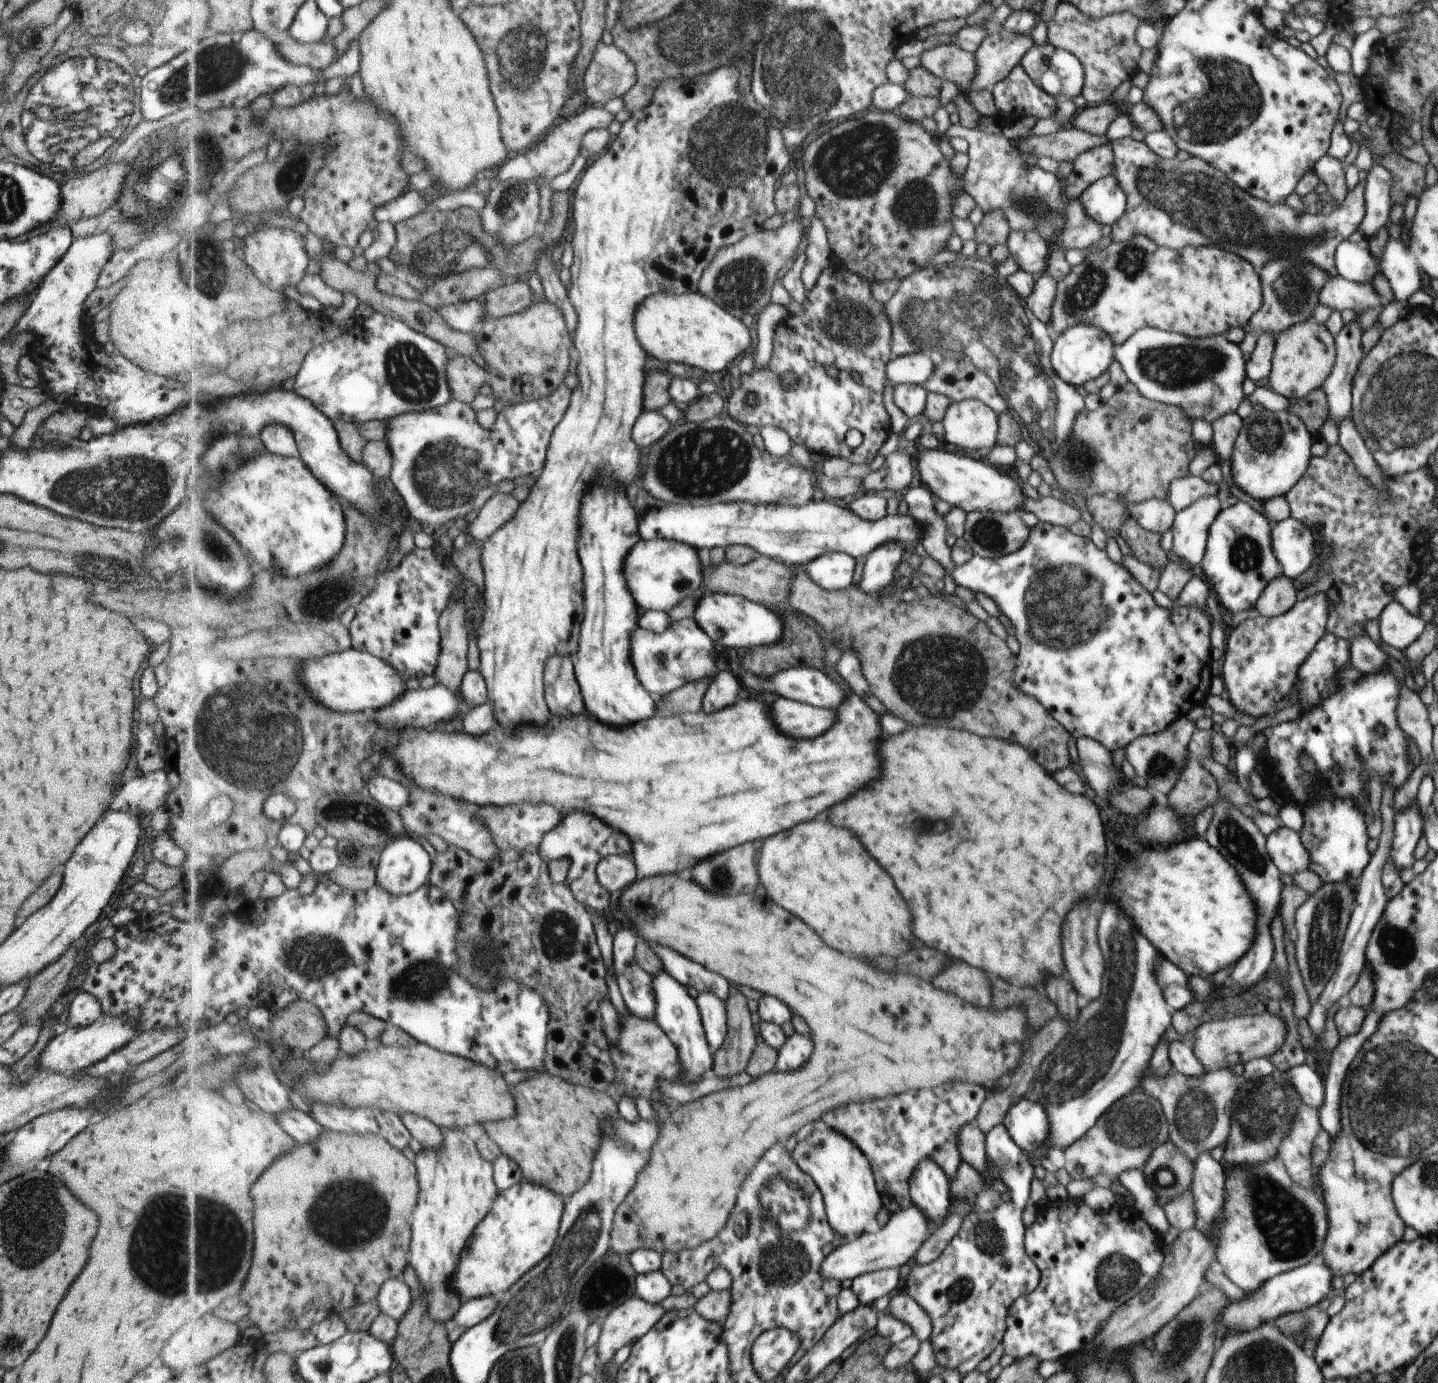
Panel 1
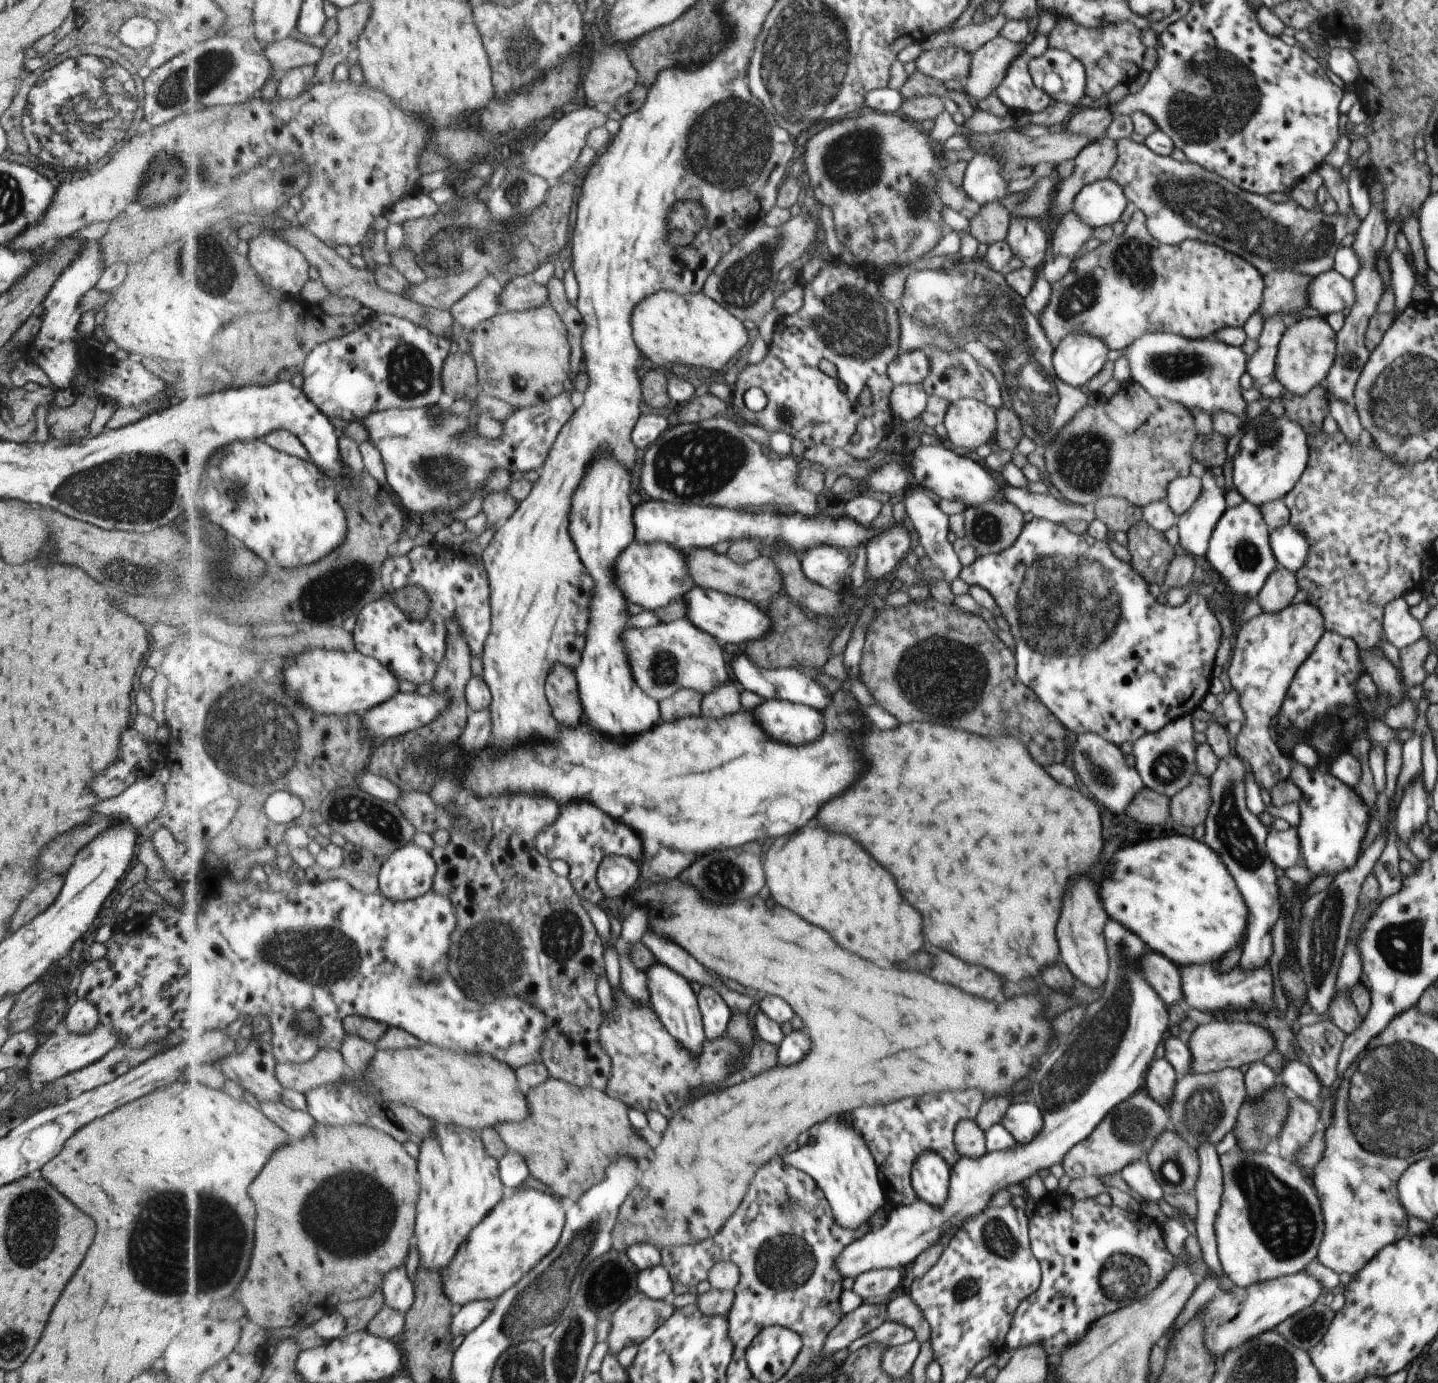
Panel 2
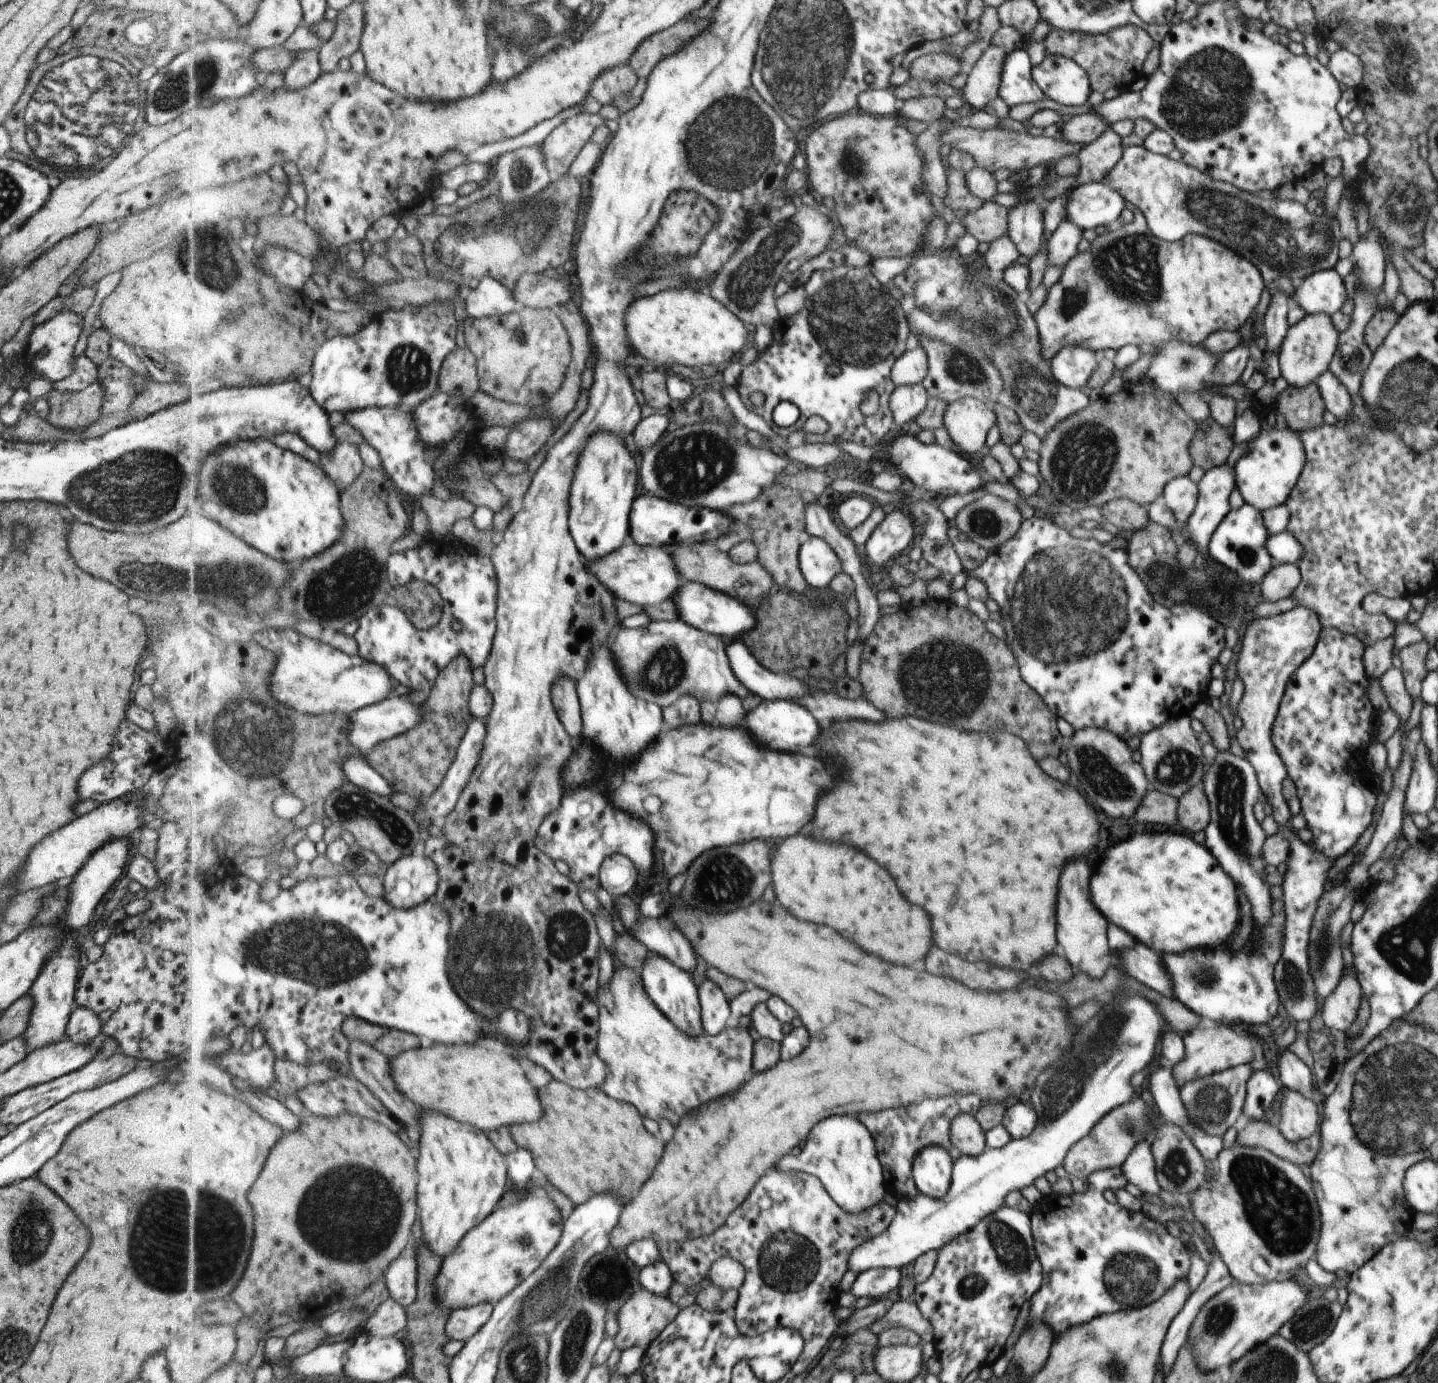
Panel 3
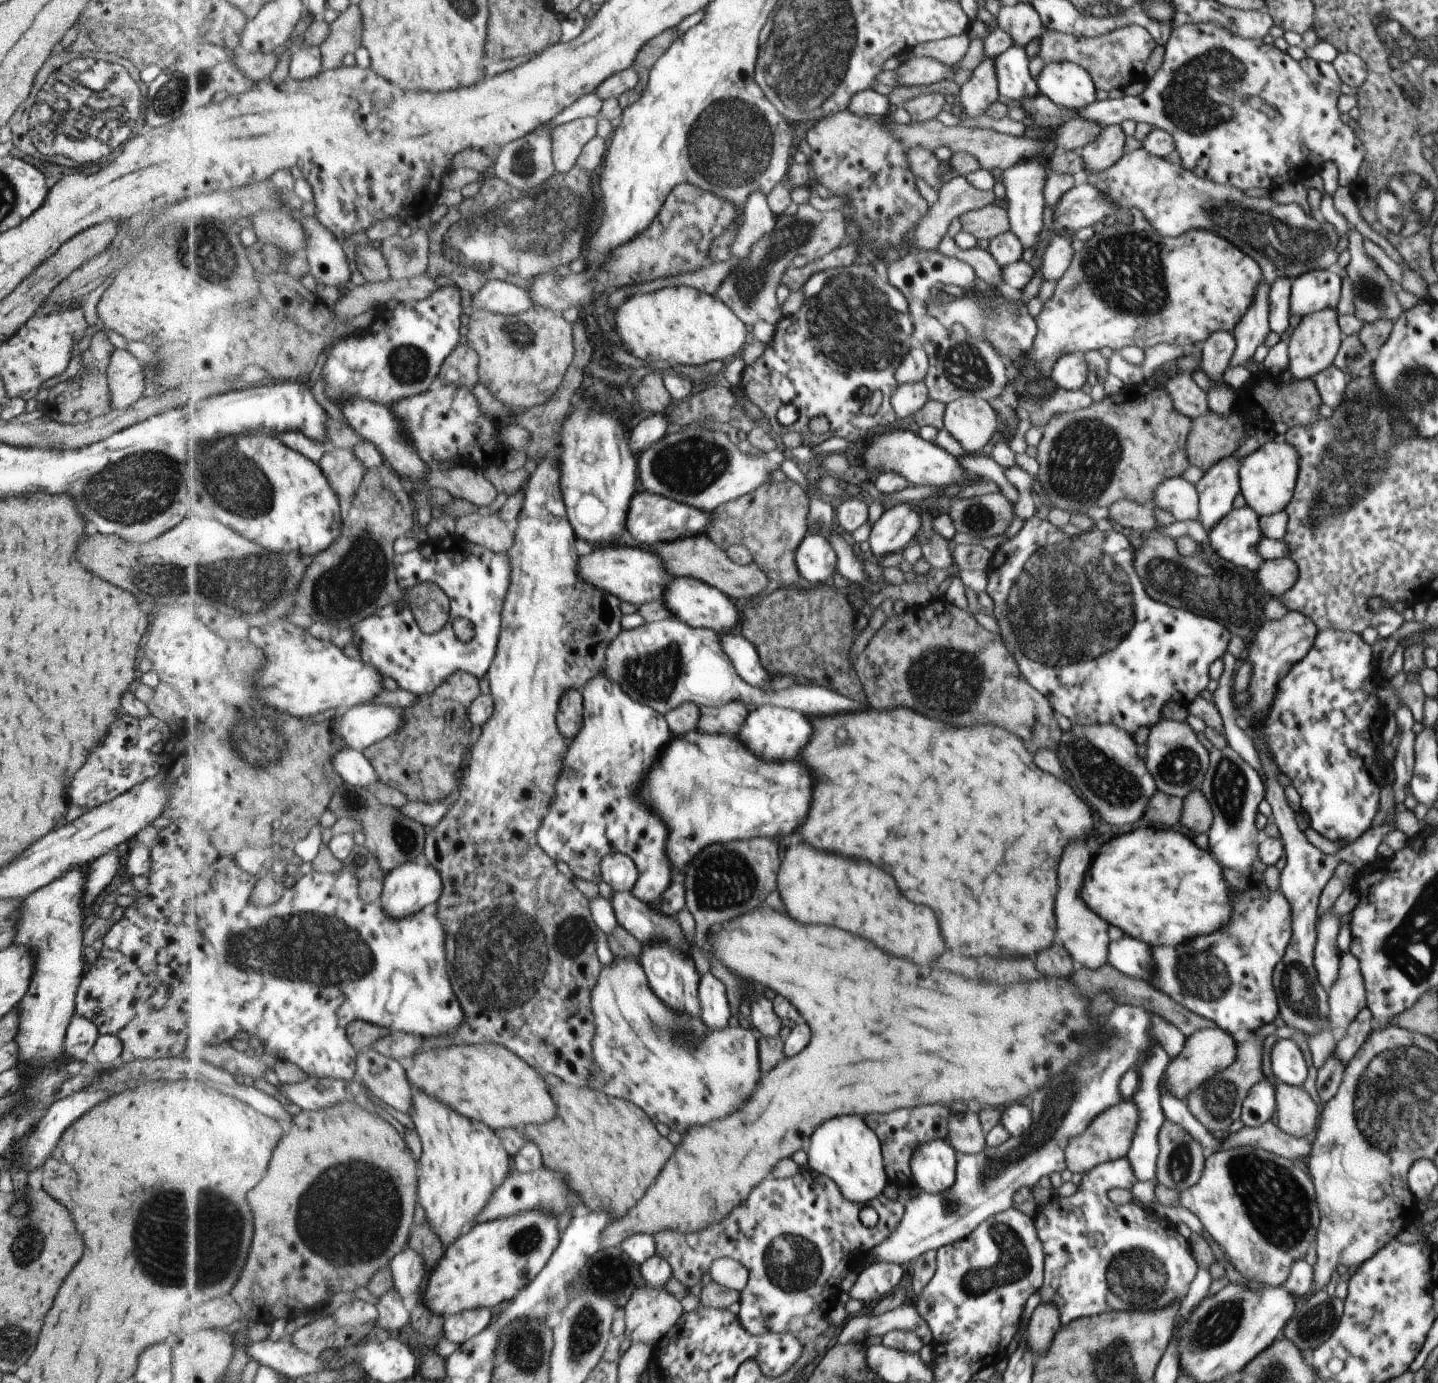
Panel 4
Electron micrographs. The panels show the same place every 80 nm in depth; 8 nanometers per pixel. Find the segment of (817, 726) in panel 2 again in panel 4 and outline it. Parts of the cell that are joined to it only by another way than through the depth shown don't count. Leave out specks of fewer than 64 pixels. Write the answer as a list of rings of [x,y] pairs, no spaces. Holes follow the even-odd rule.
[[[768,704],[757,708],[751,712],[746,726],[740,732],[744,744],[748,744],[748,748],[756,748],[756,752],[760,752],[760,756],[764,756],[764,760],[794,760],[800,756],[800,750],[804,744],[810,744],[814,734],[814,726],[810,722],[810,718],[794,708],[780,708]]]

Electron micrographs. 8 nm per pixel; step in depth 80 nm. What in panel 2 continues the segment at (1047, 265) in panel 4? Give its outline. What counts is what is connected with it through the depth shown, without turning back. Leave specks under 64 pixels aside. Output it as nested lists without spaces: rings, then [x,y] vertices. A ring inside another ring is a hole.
[[[1073,209],[1049,232],[1049,253],[1069,257],[1071,260],[1084,252],[1084,246],[1093,238],[1094,228],[1088,226]]]

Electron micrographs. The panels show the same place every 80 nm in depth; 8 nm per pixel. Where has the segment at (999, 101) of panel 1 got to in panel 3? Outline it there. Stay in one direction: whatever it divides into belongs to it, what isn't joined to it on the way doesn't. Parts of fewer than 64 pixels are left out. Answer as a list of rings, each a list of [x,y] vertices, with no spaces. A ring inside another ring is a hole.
[[[1026,47],[1011,51],[1005,57],[998,94],[1009,109],[1044,99],[1043,90],[1032,76],[1032,68]]]

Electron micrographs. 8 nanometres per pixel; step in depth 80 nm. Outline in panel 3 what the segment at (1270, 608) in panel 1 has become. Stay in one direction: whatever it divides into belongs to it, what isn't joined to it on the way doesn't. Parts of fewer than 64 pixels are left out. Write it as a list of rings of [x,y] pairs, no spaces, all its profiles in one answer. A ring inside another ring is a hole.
[[[1274,564],[1274,567],[1260,583],[1260,590],[1265,601],[1277,602],[1294,594],[1301,582],[1297,564]]]

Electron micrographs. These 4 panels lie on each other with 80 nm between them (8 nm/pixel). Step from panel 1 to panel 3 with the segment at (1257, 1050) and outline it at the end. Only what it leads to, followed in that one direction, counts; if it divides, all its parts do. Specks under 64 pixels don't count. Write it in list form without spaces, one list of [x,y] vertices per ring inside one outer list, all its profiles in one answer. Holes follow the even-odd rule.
[[[1213,1023],[1201,1025],[1186,1033],[1183,1037],[1186,1058],[1177,1066],[1172,1066],[1178,1087],[1182,1087],[1182,1084],[1190,1080],[1200,1080],[1200,1077],[1211,1076],[1240,1064],[1250,1064],[1254,1060],[1255,1047],[1257,1044],[1262,1046],[1263,1041],[1256,1034],[1251,1034],[1249,1031],[1247,1033],[1244,1036],[1238,1035],[1232,1026]]]

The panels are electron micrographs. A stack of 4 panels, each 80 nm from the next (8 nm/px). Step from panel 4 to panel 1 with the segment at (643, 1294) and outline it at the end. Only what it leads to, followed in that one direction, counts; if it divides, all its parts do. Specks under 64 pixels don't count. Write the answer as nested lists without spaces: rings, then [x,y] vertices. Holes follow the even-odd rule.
[[[638,1295],[616,1308],[603,1322],[604,1329],[597,1345],[599,1362],[603,1365],[615,1362],[618,1352],[621,1352],[626,1346],[634,1345],[638,1340],[647,1336],[648,1332],[652,1332],[656,1324],[659,1324],[666,1314],[667,1310],[662,1304],[650,1304],[648,1300],[644,1300]]]

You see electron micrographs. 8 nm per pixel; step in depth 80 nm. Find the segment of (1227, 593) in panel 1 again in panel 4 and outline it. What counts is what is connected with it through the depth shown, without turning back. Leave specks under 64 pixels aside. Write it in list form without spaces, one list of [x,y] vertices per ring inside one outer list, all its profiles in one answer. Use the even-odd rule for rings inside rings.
[[[1250,506],[1230,510],[1216,526],[1210,530],[1208,542],[1220,559],[1232,562],[1255,576],[1265,563],[1256,546],[1264,536],[1261,518]]]

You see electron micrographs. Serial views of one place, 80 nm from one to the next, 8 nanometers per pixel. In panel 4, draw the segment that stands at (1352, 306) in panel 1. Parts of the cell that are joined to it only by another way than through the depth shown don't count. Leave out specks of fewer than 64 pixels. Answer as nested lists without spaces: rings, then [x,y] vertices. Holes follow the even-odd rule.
[[[1331,269],[1310,270],[1291,282],[1290,313],[1304,317],[1328,308],[1336,308],[1340,300],[1342,278]]]

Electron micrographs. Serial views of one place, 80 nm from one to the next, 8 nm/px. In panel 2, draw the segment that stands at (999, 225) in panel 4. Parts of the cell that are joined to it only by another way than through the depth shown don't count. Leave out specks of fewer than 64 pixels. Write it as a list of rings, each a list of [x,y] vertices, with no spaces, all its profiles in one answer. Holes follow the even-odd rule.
[[[992,202],[986,206],[978,207],[979,211],[970,221],[971,236],[980,244],[988,246],[1007,240],[1010,228],[1011,215],[999,202]]]

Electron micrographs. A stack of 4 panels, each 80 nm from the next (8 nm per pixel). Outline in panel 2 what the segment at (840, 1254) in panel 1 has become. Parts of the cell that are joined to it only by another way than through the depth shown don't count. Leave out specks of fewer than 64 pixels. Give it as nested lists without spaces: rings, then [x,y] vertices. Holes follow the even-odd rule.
[[[1109,919],[1104,927],[1107,952],[1110,954],[1110,974],[1105,980],[1102,998],[1086,1006],[1086,1014],[1070,1034],[1064,1037],[1063,1042],[1044,1056],[1040,1066],[1036,1068],[1030,1078],[1030,1096],[1032,1102],[1040,1109],[1043,1125],[1041,1131],[1030,1142],[1018,1143],[1010,1150],[990,1151],[980,1158],[964,1157],[951,1166],[950,1192],[942,1207],[926,1203],[925,1200],[916,1200],[914,1204],[900,1205],[889,1212],[886,1224],[866,1233],[861,1239],[855,1240],[840,1255],[838,1266],[844,1278],[856,1278],[865,1272],[874,1269],[899,1269],[911,1267],[920,1254],[939,1243],[944,1235],[952,1230],[957,1231],[964,1223],[971,1222],[976,1215],[985,1214],[991,1200],[998,1192],[1008,1188],[1010,1184],[1026,1184],[1031,1176],[1046,1170],[1058,1162],[1062,1163],[1067,1152],[1081,1140],[1087,1139],[1091,1132],[1104,1118],[1120,1103],[1127,1101],[1140,1088],[1142,1076],[1148,1070],[1148,1064],[1154,1058],[1158,1044],[1164,1038],[1168,1028],[1168,1012],[1160,995],[1152,988],[1148,980],[1142,976],[1140,962],[1146,956],[1150,947],[1145,944],[1136,933],[1121,925],[1118,921]]]

